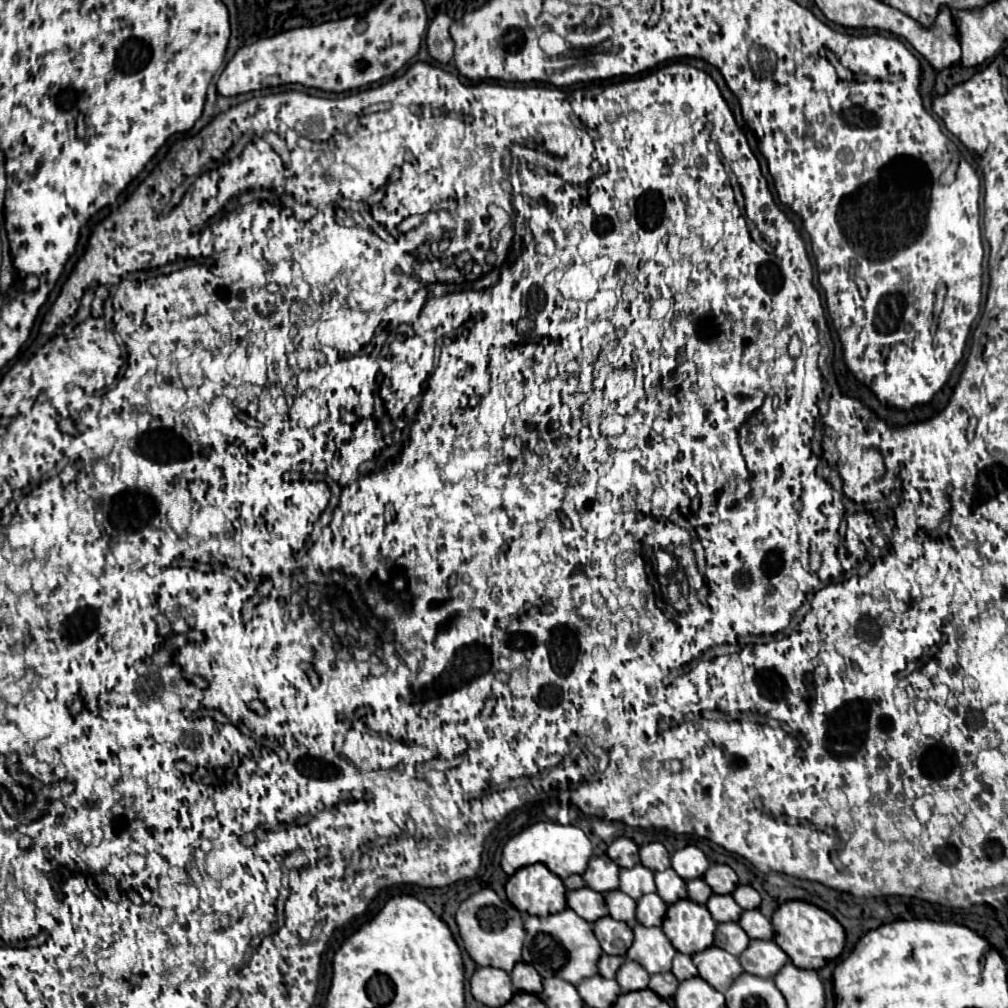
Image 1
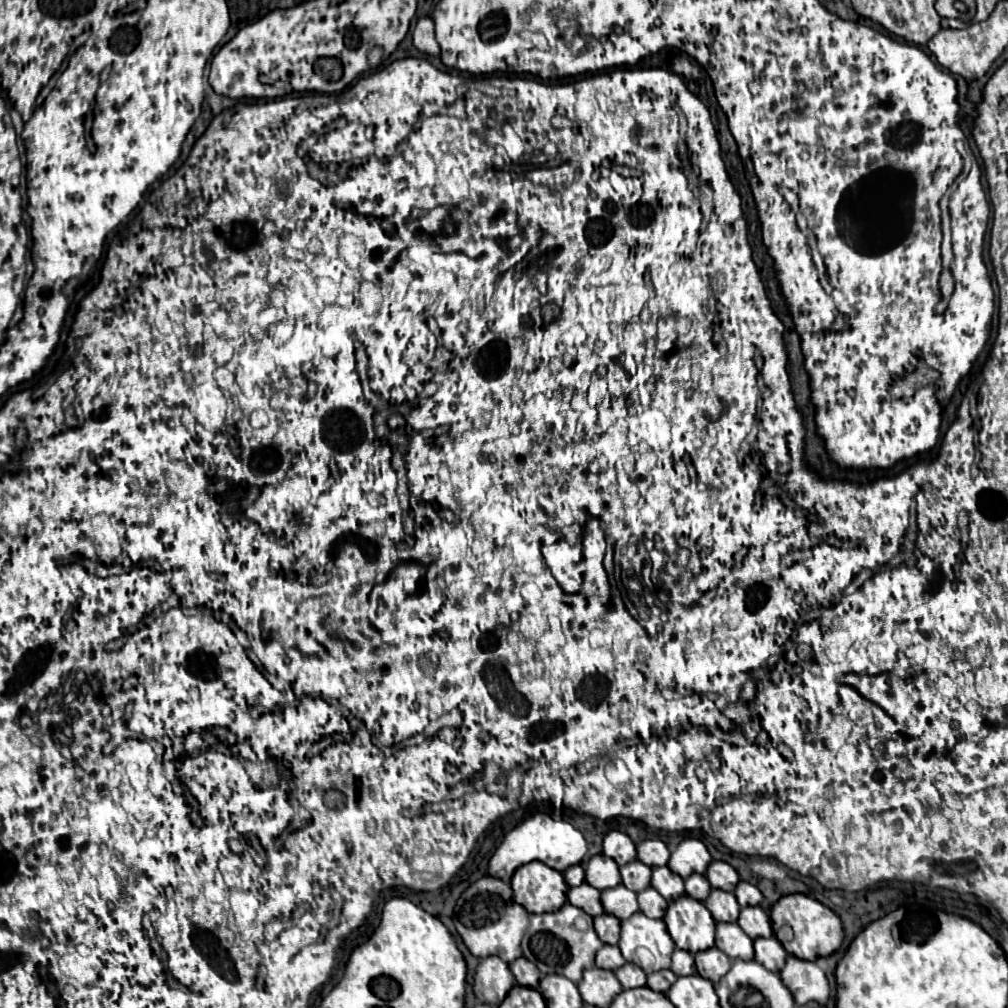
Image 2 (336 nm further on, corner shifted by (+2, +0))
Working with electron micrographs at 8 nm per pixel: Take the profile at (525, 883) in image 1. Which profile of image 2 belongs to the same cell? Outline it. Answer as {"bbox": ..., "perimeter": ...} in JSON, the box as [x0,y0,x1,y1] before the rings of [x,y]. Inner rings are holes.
{"bbox":[511,863,569,913],"perimeter":[[[527,863],[515,871],[511,879],[515,901],[529,913],[557,911],[567,901],[569,885],[563,873],[547,867],[545,863]]]}

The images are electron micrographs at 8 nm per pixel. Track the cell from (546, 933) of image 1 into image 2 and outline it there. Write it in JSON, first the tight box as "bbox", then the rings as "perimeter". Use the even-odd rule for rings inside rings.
{"bbox":[521,903,603,983],"perimeter":[[[565,903],[555,913],[531,915],[531,925],[523,937],[521,947],[523,947],[523,955],[531,959],[543,975],[559,973],[579,983],[579,979],[583,977],[583,971],[595,965],[595,953],[603,947],[603,941],[597,937],[593,929],[593,917],[589,917],[579,907]]]}

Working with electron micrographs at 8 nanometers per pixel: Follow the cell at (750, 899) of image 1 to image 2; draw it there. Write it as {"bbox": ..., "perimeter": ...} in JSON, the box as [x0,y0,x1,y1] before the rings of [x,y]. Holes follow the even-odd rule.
{"bbox":[735,881,763,907],"perimeter":[[[739,881],[739,885],[735,887],[735,897],[737,897],[737,901],[739,901],[741,907],[747,907],[747,905],[759,905],[761,899],[763,899],[761,891],[759,891],[755,885],[747,883],[747,881]]]}

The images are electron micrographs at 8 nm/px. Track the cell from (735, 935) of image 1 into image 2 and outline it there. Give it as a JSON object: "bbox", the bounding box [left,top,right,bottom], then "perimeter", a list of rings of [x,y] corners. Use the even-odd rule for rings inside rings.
{"bbox":[715,923,753,959],"perimeter":[[[717,923],[715,945],[729,959],[753,959],[753,939],[743,935],[737,923]]]}

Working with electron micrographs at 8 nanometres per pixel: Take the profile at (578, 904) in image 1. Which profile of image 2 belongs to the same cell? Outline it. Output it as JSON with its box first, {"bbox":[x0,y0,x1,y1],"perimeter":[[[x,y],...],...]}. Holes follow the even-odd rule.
{"bbox":[567,883,603,917],"perimeter":[[[581,883],[579,887],[571,887],[567,893],[567,901],[579,909],[583,909],[587,915],[597,917],[603,913],[603,905],[599,899],[599,891],[591,887],[589,883]]]}

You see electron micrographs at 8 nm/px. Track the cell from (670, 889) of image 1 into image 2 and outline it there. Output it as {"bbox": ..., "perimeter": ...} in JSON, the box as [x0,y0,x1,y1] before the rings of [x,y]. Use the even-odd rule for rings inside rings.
{"bbox":[651,867,685,901],"perimeter":[[[653,867],[651,885],[653,885],[667,901],[673,901],[673,899],[677,899],[679,895],[685,893],[683,879],[681,879],[677,873],[673,873],[669,867]]]}

